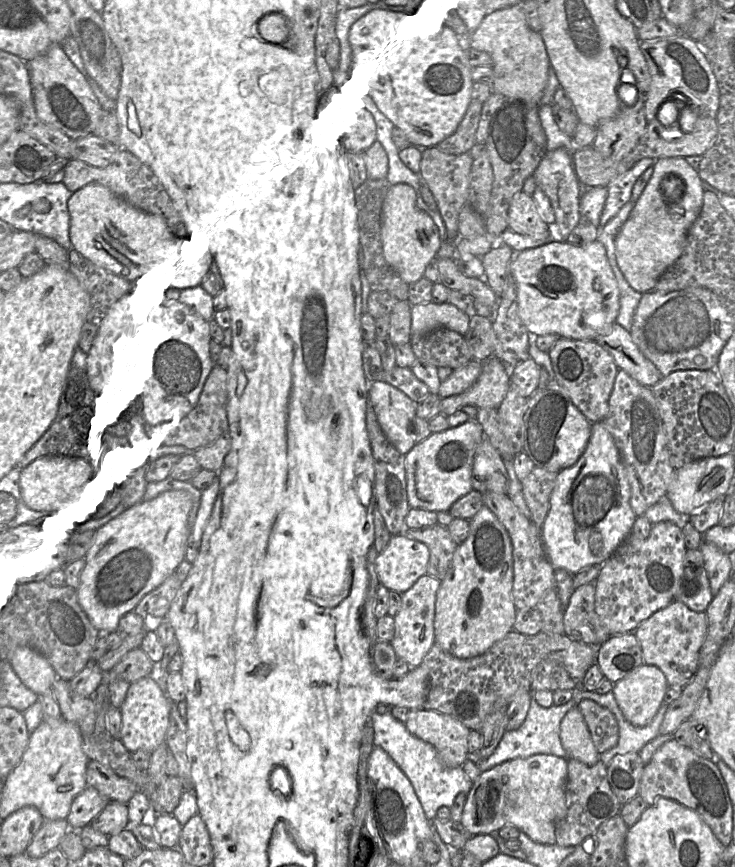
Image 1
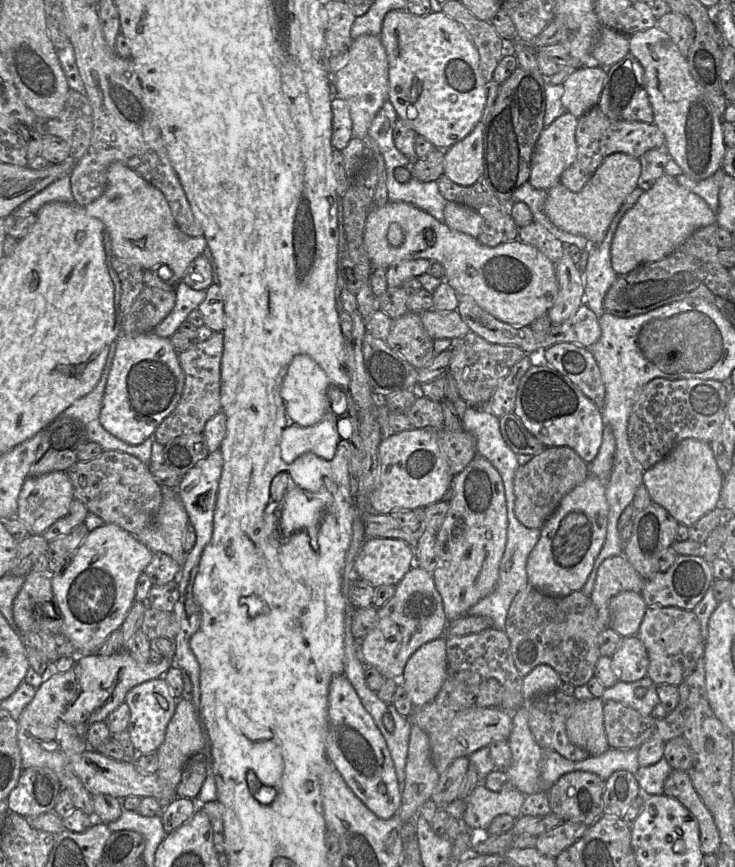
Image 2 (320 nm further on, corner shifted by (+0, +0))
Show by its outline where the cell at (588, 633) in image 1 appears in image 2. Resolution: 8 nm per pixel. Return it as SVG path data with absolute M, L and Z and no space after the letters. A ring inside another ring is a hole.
M613 556L605 559L598 568L590 599L597 609L601 628L609 627L610 600L623 591L641 593L644 580L623 556Z

